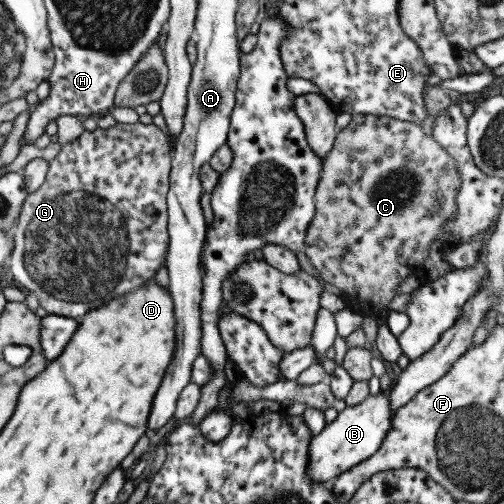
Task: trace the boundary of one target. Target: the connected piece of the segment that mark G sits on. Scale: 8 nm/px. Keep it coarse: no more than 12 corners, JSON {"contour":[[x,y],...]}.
{"contour":[[84,131],[49,162],[7,269],[84,318],[168,254],[167,136]]}

